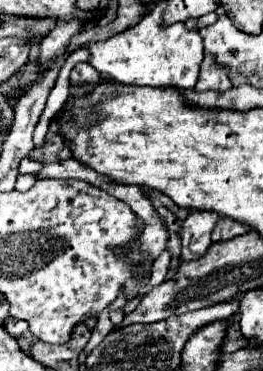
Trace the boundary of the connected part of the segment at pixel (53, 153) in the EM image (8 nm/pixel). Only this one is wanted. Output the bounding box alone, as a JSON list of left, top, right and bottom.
[29,129,71,163]

